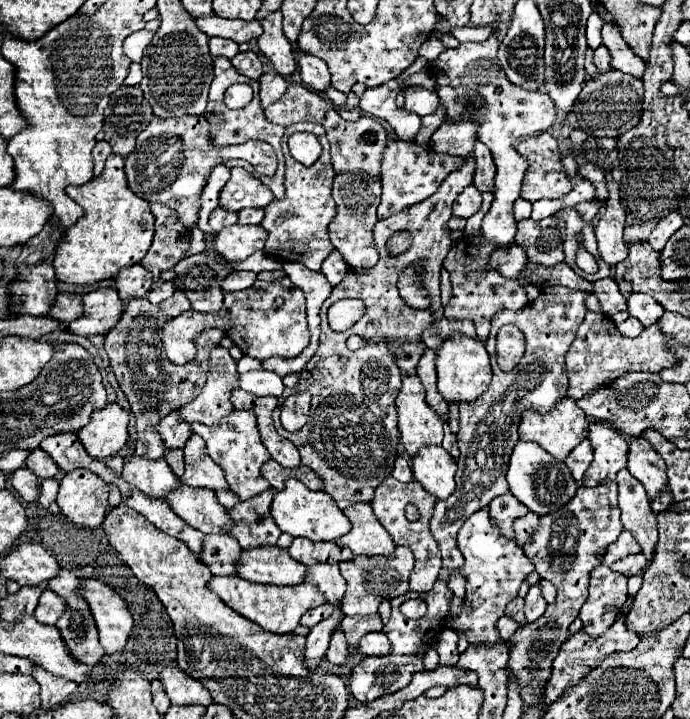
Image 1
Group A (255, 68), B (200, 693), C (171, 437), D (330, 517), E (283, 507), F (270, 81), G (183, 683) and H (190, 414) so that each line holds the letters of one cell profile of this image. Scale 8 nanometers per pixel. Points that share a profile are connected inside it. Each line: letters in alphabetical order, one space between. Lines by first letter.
A
B G
C
D E
F
H

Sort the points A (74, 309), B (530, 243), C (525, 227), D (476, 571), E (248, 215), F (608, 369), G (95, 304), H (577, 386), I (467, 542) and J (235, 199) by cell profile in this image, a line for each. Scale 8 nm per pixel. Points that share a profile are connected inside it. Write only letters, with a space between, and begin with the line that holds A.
A
B C
D I
E
F H
G
J

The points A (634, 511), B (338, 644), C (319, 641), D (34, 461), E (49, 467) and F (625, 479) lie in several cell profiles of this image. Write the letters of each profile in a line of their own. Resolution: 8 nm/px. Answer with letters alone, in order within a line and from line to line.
A F
B
C
D E

